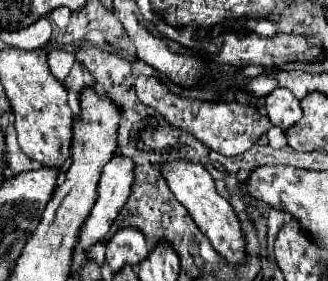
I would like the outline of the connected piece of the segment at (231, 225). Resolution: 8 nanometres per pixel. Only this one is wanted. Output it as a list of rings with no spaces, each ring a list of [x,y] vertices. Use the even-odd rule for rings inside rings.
[[[175,161],[175,163],[163,163],[161,173],[169,183],[169,189],[177,197],[179,203],[189,211],[197,227],[211,239],[213,247],[229,261],[229,263],[239,263],[245,255],[245,237],[241,231],[241,223],[229,205],[227,199],[223,199],[217,189],[213,177],[205,171],[201,163],[189,163],[189,161]]]

